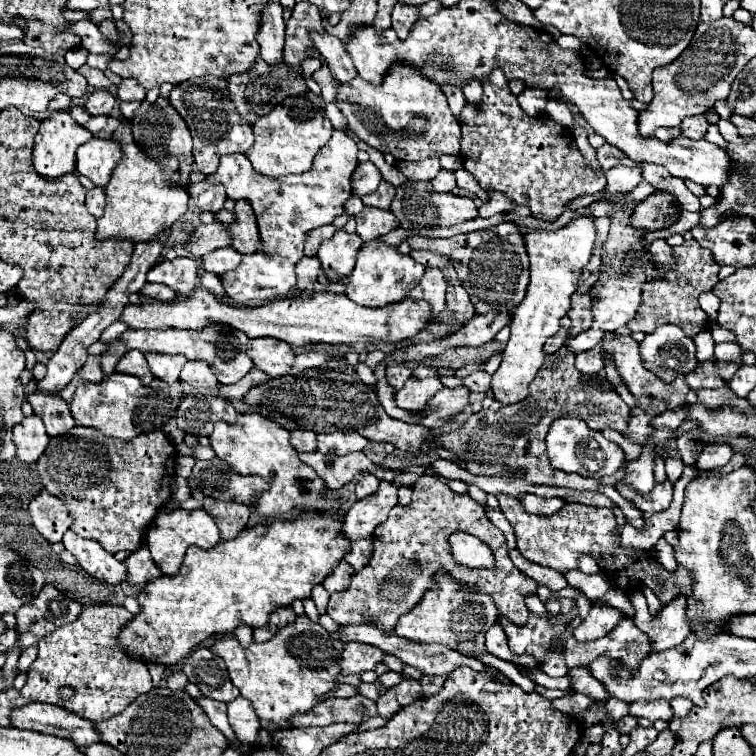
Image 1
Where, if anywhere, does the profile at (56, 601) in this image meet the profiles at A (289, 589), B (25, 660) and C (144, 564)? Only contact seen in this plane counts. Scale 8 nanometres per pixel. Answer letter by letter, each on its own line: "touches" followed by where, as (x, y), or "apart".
A: apart
B: touches (29, 646)
C: apart

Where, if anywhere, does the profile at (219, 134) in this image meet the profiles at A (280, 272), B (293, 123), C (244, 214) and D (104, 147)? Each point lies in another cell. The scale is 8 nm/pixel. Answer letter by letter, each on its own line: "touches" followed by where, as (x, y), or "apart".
A: touches (223, 156)
B: touches (253, 139)
C: apart
D: apart

